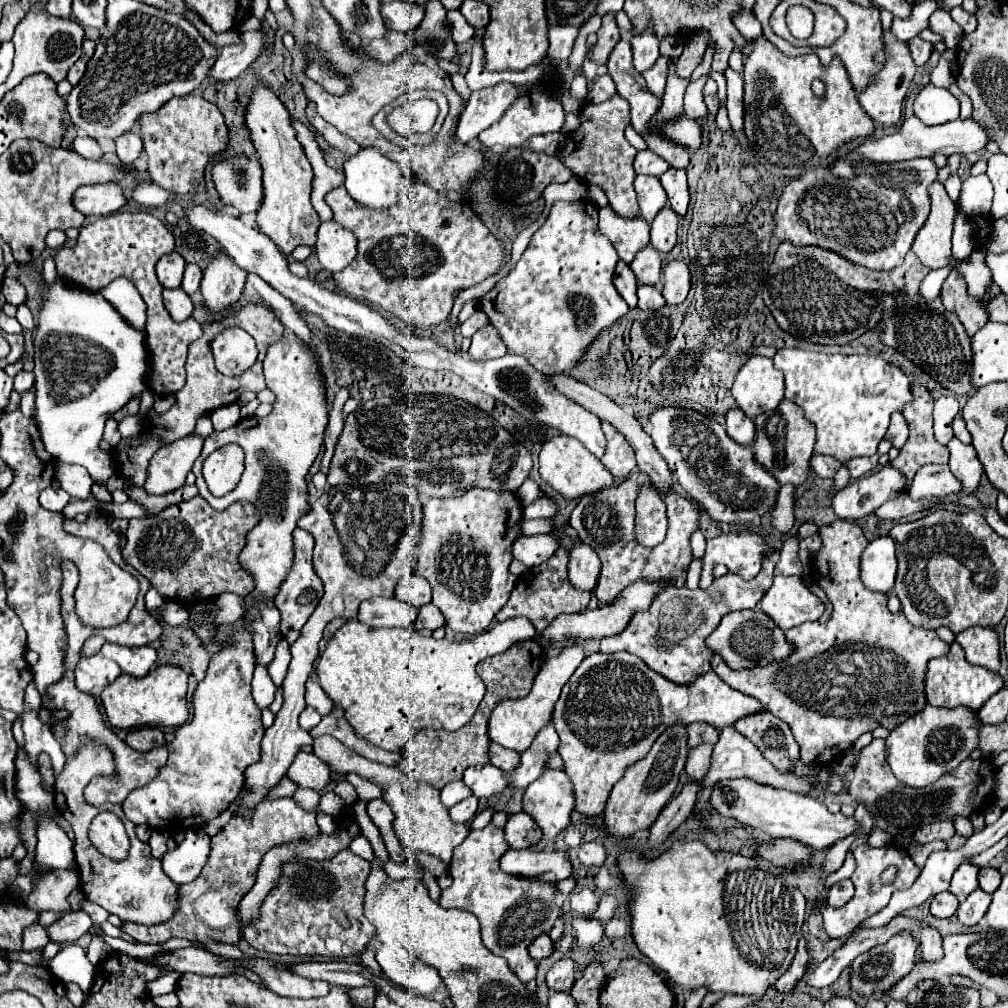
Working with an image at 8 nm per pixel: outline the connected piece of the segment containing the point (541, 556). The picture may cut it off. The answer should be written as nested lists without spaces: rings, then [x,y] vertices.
[[[555,534],[521,536],[515,540],[513,558],[531,568],[547,562],[557,552],[557,548],[559,548],[559,538]]]

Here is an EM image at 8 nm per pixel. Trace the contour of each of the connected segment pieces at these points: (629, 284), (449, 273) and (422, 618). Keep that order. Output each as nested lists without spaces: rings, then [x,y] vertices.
[[[617,262],[615,274],[613,274],[613,284],[617,292],[623,296],[623,300],[629,304],[629,308],[637,306],[637,282],[635,274],[631,274],[631,268],[625,262]]]
[[[414,181],[413,188],[400,191],[399,202],[395,206],[381,210],[359,206],[347,194],[345,186],[331,190],[325,200],[333,210],[333,218],[337,218],[341,226],[349,228],[359,240],[359,254],[355,262],[335,274],[335,282],[343,288],[343,292],[379,306],[381,310],[407,322],[411,328],[425,330],[429,326],[437,326],[449,316],[455,294],[483,282],[487,276],[497,274],[503,266],[501,240],[491,236],[487,226],[471,212],[471,208],[467,208],[467,204],[449,200],[445,194],[433,190],[425,182]]]
[[[425,604],[419,608],[419,616],[413,624],[415,630],[421,630],[421,628],[429,628],[429,630],[437,630],[445,624],[445,618],[443,614],[439,612],[439,608],[435,608],[433,604]]]

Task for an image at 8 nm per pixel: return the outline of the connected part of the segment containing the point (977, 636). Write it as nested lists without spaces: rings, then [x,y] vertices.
[[[971,626],[957,634],[957,642],[965,650],[967,662],[987,670],[999,670],[999,638],[993,628]]]

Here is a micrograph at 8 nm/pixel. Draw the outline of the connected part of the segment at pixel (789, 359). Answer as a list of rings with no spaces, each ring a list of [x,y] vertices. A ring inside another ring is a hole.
[[[783,348],[777,350],[773,360],[775,368],[785,374],[785,398],[801,406],[805,418],[815,426],[815,452],[829,454],[841,462],[833,488],[827,492],[827,498],[833,498],[851,480],[845,464],[857,456],[873,456],[887,432],[891,412],[911,402],[909,378],[899,366],[885,362],[881,356],[843,356]]]

